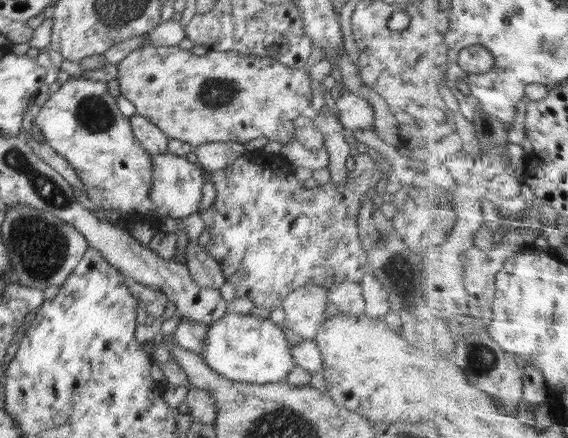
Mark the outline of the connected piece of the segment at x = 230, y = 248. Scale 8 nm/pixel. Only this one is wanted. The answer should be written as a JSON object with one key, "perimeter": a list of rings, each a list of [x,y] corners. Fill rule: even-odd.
{"perimeter":[[[263,150],[247,152],[243,156],[238,157],[229,167],[217,170],[214,172],[206,172],[208,181],[212,181],[215,186],[216,198],[215,201],[205,210],[199,213],[203,219],[207,229],[209,230],[210,237],[207,244],[203,247],[209,256],[214,257],[219,263],[221,271],[225,276],[225,281],[233,283],[236,289],[236,295],[241,297],[249,297],[254,305],[260,309],[275,309],[275,307],[282,307],[283,300],[287,297],[290,291],[295,288],[303,287],[306,285],[314,285],[324,287],[326,290],[333,284],[343,283],[344,281],[360,283],[363,276],[371,271],[367,254],[363,249],[362,243],[358,236],[358,214],[361,207],[361,200],[364,193],[370,188],[374,187],[375,181],[382,177],[379,173],[377,166],[373,165],[373,171],[365,171],[365,173],[355,173],[355,170],[349,171],[346,177],[346,182],[343,185],[333,185],[330,181],[323,186],[313,187],[311,189],[303,188],[302,180],[295,178],[294,168],[291,167],[290,162],[278,154],[267,154]],[[299,216],[307,216],[311,220],[311,225],[307,234],[302,237],[296,237],[293,229],[293,223]]]}

